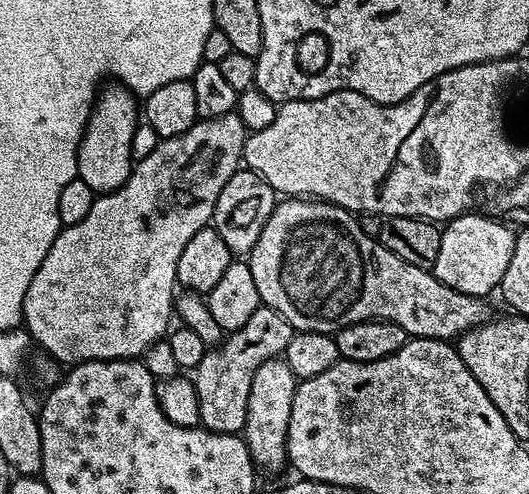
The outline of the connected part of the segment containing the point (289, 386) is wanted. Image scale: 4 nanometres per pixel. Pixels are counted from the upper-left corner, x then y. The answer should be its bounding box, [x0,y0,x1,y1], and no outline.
[242,357,298,474]

